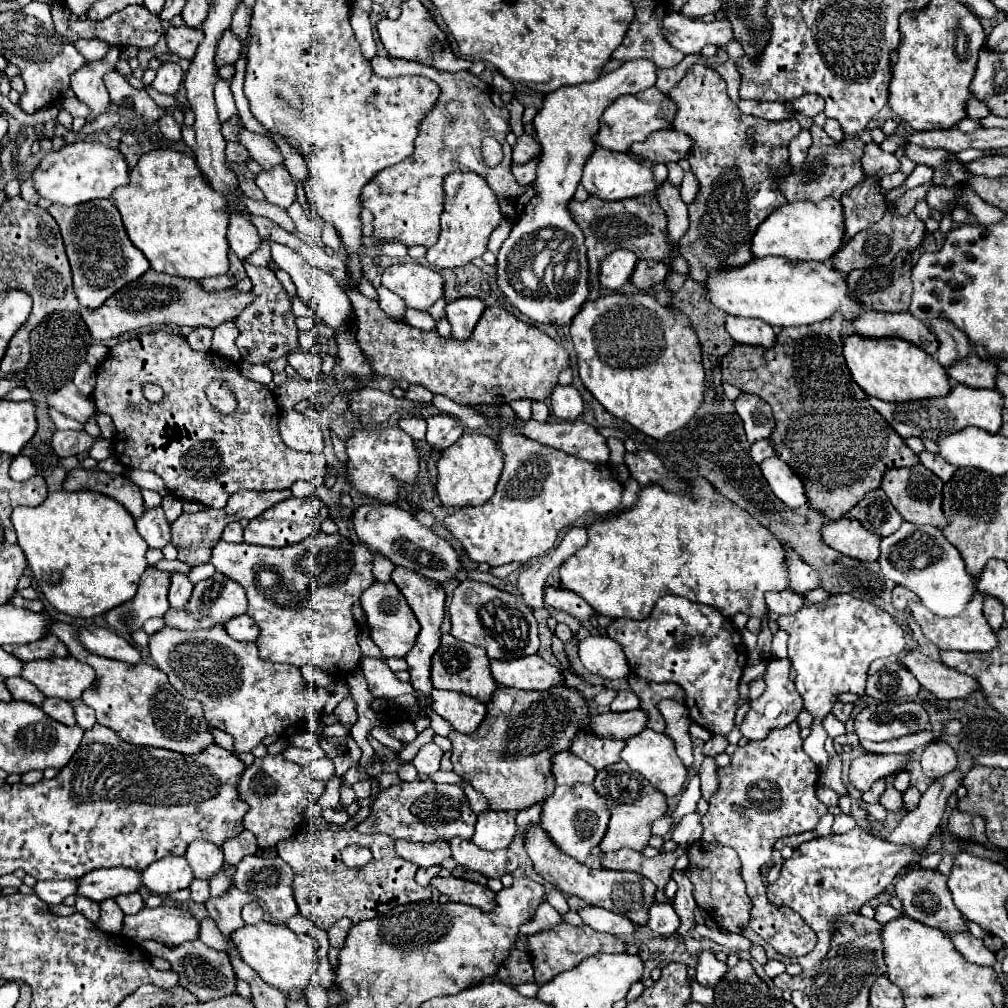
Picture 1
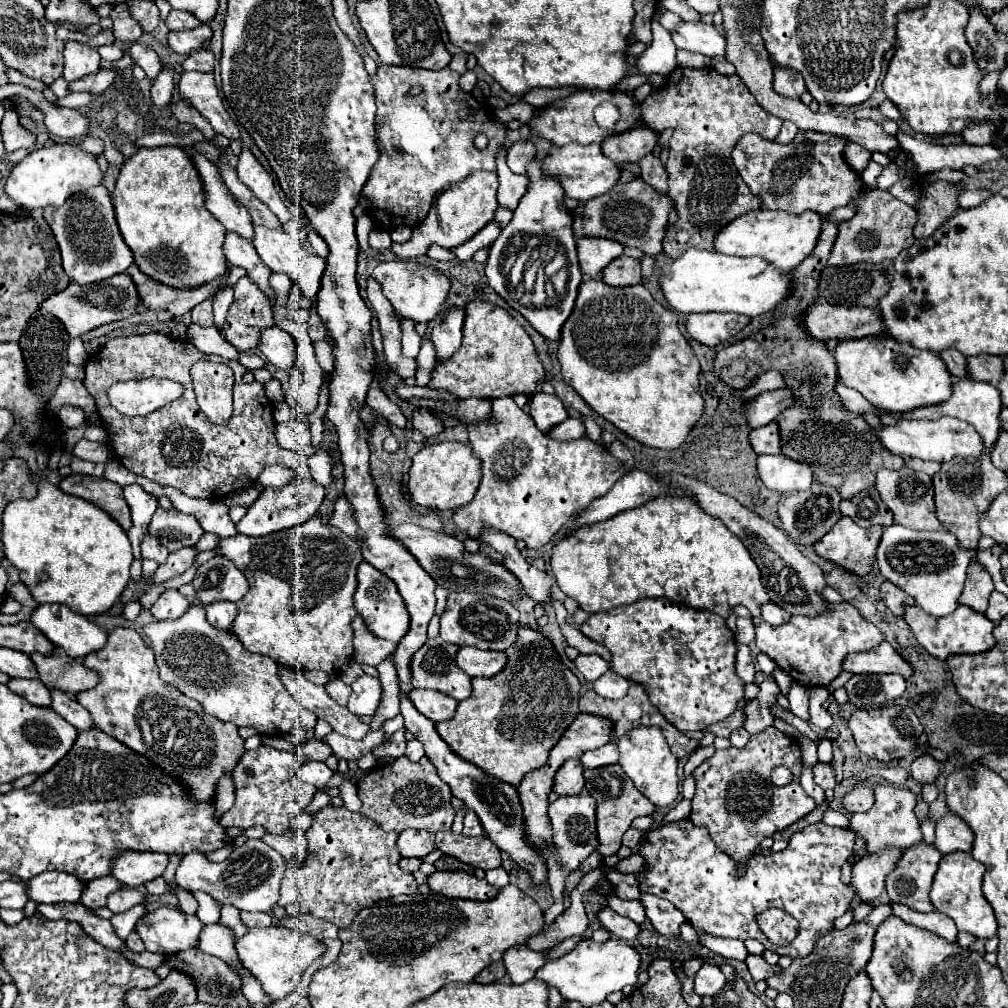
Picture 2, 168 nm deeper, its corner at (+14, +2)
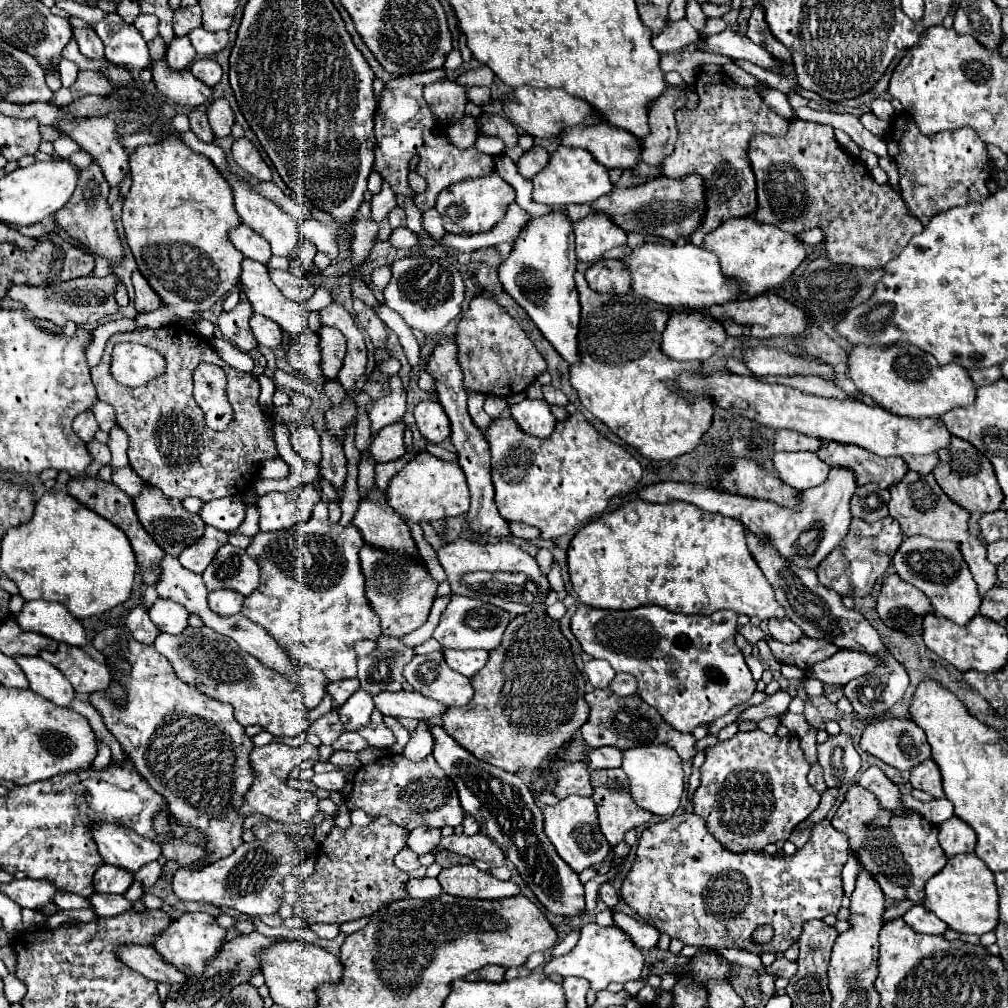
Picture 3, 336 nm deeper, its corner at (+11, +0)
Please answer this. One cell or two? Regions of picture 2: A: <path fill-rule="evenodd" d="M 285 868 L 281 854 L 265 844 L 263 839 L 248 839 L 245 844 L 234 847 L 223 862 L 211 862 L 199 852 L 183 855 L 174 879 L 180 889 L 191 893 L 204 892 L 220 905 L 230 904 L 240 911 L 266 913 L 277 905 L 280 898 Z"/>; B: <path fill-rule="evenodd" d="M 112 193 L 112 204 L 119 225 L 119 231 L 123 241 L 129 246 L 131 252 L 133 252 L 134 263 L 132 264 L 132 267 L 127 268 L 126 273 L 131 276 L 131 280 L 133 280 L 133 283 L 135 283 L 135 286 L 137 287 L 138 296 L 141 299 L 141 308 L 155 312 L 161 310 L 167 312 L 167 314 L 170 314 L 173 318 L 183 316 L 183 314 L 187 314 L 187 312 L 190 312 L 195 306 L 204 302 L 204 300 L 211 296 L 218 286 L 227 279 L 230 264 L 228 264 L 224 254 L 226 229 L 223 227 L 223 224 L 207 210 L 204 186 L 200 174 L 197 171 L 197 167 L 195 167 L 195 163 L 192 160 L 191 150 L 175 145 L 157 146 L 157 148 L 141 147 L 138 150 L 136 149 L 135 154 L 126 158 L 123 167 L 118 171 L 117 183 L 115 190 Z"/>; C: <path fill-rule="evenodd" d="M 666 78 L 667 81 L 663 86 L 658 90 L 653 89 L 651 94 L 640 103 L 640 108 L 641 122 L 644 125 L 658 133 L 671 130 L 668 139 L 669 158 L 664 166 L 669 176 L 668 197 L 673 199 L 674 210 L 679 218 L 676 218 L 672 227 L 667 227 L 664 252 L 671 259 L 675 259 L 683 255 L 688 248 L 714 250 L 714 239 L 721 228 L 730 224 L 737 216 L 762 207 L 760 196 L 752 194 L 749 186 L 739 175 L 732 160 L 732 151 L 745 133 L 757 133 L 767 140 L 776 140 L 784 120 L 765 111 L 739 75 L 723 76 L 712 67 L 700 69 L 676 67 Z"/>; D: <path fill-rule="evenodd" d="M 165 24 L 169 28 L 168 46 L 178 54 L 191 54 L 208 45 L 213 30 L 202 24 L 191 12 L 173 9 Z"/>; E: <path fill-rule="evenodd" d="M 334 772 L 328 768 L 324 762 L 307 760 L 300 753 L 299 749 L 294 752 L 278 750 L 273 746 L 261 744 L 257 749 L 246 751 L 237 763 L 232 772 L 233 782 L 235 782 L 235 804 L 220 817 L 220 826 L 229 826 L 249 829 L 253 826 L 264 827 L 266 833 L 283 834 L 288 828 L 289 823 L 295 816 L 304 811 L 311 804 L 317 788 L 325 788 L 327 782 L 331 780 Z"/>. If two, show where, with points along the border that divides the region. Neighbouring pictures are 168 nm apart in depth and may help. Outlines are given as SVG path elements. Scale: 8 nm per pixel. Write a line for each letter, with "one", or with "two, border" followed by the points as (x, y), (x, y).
A: one
B: two, border (134, 262), (150, 278), (175, 288), (191, 289), (199, 287), (225, 272), (227, 273)
C: one
D: two, border (202, 25), (179, 31), (169, 31)
E: two, border (307, 760), (297, 768), (296, 774), (315, 789)

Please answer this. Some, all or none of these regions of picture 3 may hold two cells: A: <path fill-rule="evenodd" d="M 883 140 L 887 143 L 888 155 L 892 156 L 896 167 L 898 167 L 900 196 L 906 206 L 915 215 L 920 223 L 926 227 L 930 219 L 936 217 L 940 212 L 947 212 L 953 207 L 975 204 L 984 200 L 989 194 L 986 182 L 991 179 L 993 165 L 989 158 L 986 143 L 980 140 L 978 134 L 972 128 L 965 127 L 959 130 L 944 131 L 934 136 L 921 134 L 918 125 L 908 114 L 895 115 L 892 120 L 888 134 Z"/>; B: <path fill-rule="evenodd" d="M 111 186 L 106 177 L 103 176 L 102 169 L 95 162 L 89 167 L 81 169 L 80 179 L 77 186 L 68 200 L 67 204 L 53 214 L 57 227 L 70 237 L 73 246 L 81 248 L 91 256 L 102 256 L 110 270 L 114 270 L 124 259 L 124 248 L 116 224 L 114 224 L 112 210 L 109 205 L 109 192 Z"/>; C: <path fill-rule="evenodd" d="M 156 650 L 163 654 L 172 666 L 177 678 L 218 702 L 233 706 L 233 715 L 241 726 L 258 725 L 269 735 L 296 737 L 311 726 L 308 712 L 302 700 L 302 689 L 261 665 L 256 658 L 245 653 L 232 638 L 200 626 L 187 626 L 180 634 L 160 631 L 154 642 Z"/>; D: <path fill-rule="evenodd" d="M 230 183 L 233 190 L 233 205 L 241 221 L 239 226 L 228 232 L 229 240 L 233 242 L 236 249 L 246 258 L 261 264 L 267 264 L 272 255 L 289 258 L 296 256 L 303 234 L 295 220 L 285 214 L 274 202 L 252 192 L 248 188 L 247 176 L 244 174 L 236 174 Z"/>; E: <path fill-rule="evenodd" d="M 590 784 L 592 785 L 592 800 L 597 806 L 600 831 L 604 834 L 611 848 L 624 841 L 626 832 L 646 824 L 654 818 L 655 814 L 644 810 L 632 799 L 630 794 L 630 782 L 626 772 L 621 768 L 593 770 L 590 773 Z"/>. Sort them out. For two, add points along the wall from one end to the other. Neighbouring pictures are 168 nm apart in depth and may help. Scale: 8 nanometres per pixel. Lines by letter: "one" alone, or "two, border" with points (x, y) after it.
A: one
B: one
C: one
D: two, border (240, 223), (250, 227), (263, 237), (273, 254)
E: one

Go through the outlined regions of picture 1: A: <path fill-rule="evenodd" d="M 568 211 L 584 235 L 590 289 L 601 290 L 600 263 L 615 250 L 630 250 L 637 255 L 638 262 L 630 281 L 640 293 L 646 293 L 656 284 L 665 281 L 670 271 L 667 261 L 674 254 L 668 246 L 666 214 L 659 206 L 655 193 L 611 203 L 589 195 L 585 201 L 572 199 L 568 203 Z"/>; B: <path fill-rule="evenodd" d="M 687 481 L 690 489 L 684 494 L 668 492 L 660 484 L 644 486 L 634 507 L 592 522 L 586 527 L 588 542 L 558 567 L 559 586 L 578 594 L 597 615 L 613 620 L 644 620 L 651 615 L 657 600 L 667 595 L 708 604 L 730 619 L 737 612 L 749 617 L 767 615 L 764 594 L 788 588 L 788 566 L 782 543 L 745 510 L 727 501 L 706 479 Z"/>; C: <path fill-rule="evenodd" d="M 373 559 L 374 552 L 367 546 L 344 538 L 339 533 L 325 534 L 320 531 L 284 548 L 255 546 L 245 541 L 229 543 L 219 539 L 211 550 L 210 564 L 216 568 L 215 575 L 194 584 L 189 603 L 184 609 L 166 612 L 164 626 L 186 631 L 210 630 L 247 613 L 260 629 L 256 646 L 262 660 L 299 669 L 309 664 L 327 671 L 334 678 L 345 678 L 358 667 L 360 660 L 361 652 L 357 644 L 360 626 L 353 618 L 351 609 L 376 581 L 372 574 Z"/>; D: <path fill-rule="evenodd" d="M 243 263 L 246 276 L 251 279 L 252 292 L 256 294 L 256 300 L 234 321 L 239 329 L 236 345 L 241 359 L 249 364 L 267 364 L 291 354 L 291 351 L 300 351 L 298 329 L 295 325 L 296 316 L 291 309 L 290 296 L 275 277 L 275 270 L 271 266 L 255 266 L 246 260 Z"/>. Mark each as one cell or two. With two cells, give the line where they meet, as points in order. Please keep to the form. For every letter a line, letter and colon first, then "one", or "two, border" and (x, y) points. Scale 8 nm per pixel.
A: two, border (638, 259), (655, 259), (666, 262)
B: one
C: two, border (216, 571), (230, 577), (242, 588), (247, 599), (247, 612)
D: one

